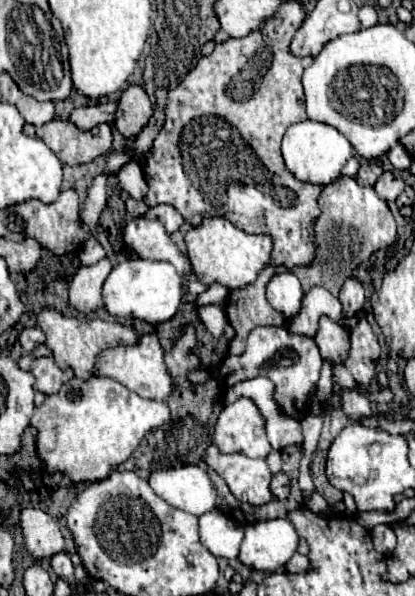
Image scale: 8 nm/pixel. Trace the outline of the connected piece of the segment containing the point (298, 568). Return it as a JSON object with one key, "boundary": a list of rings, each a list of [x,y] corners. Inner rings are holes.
{"boundary":[[[296,552],[296,554],[286,562],[286,570],[288,570],[288,572],[298,572],[298,574],[300,574],[300,572],[306,572],[306,570],[308,570],[308,564],[310,564],[308,558]]]}

